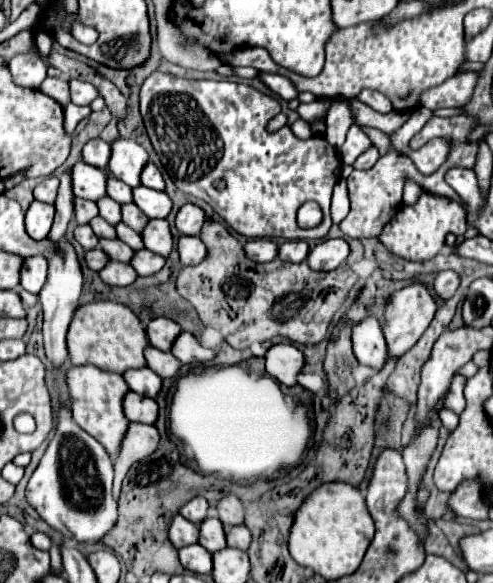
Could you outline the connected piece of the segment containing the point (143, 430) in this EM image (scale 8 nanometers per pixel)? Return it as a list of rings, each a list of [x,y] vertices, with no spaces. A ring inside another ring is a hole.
[[[131,424],[121,446],[121,454],[115,460],[115,482],[113,482],[113,498],[119,500],[121,482],[127,476],[131,464],[151,456],[161,442],[161,434],[155,426],[149,424]]]

